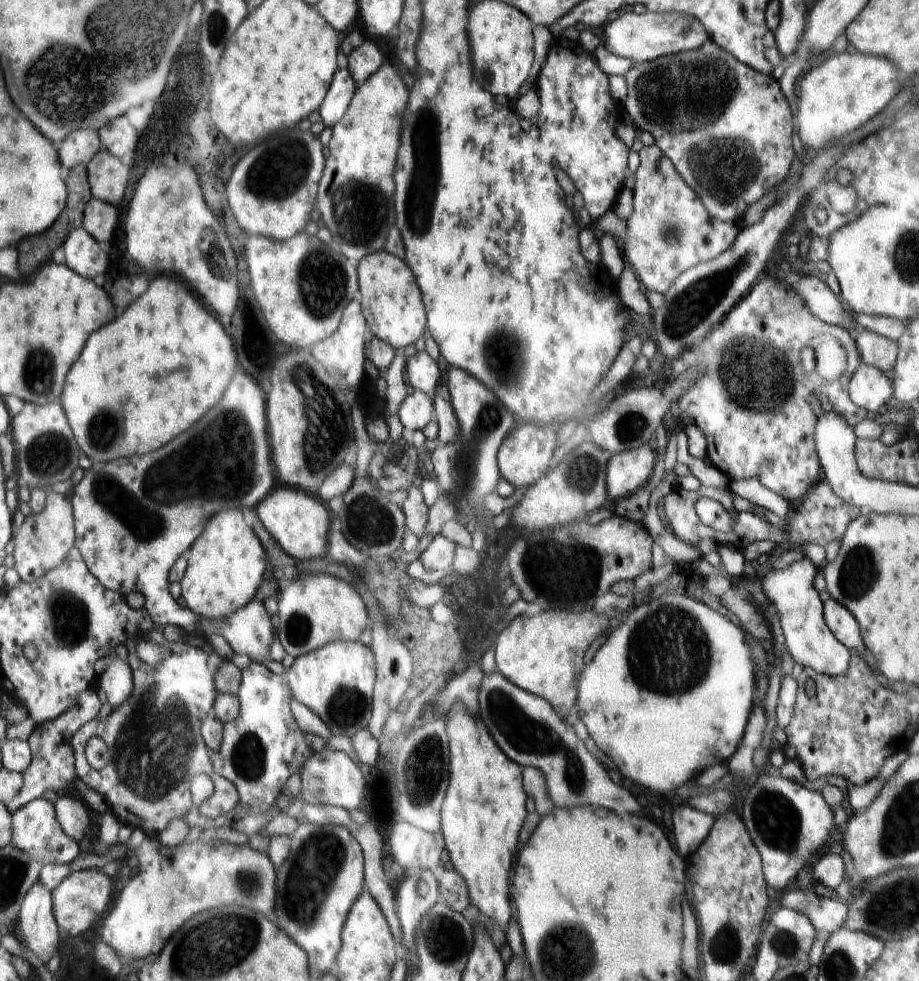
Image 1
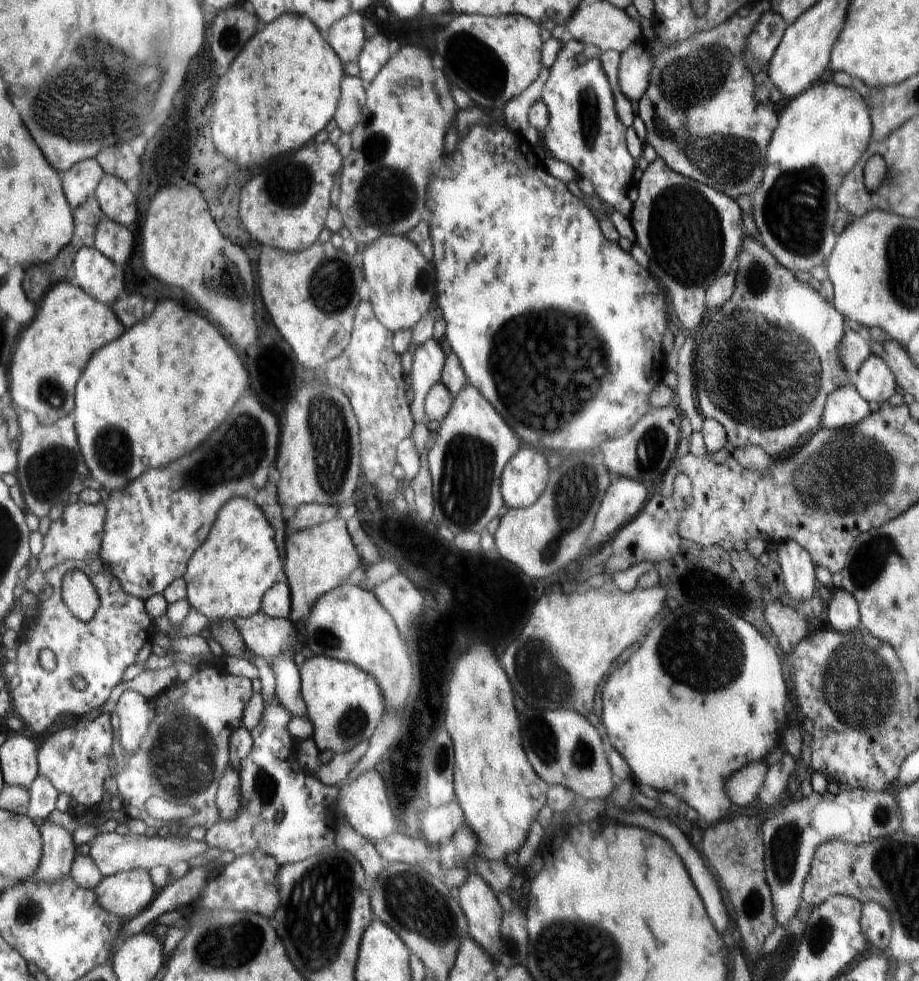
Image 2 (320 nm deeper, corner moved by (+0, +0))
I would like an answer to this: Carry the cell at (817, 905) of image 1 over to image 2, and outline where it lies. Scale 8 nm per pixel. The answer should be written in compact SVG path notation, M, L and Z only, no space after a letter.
M870 902L862 905L861 927L874 948L884 948L889 945L892 923L889 910L881 904Z

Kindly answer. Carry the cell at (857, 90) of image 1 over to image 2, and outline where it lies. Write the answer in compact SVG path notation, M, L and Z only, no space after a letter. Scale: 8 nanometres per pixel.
M834 82L814 84L800 93L780 113L767 144L767 167L758 188L752 193L752 216L759 232L758 239L787 269L806 270L827 262L837 241L834 224L838 218L850 217L840 210L837 192L849 170L860 160L873 136L873 126L866 104L856 99L854 92Z

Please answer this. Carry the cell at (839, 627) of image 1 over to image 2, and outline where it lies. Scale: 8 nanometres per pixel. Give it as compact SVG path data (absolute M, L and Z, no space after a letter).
M844 589L839 590L826 605L828 627L835 631L848 632L861 627L861 614L856 597Z

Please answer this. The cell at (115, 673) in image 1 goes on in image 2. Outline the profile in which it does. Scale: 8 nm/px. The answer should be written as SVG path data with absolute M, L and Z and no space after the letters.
M124 690L120 698L118 698L118 704L116 704L114 711L119 718L119 724L116 727L118 728L120 744L125 754L136 754L138 748L140 748L140 744L142 744L142 738L148 732L148 724L150 724L153 716L151 701L136 690Z

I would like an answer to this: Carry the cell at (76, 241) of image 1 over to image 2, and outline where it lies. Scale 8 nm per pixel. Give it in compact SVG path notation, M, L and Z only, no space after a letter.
M95 246L78 250L71 274L84 292L104 304L114 303L124 288L122 272Z

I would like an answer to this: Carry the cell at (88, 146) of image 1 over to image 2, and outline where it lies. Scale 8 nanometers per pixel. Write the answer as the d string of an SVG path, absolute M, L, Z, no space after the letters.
M86 159L76 163L64 174L64 192L72 209L77 209L95 196L95 188L106 174L96 159Z

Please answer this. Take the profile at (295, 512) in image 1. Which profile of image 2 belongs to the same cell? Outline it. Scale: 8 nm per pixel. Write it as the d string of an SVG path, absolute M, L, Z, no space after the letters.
M340 516L298 532L289 532L285 541L286 557L284 572L288 577L291 598L290 614L287 619L300 627L310 616L316 600L331 592L334 588L348 582L348 578L356 568L361 566L357 549L348 535L346 520Z

